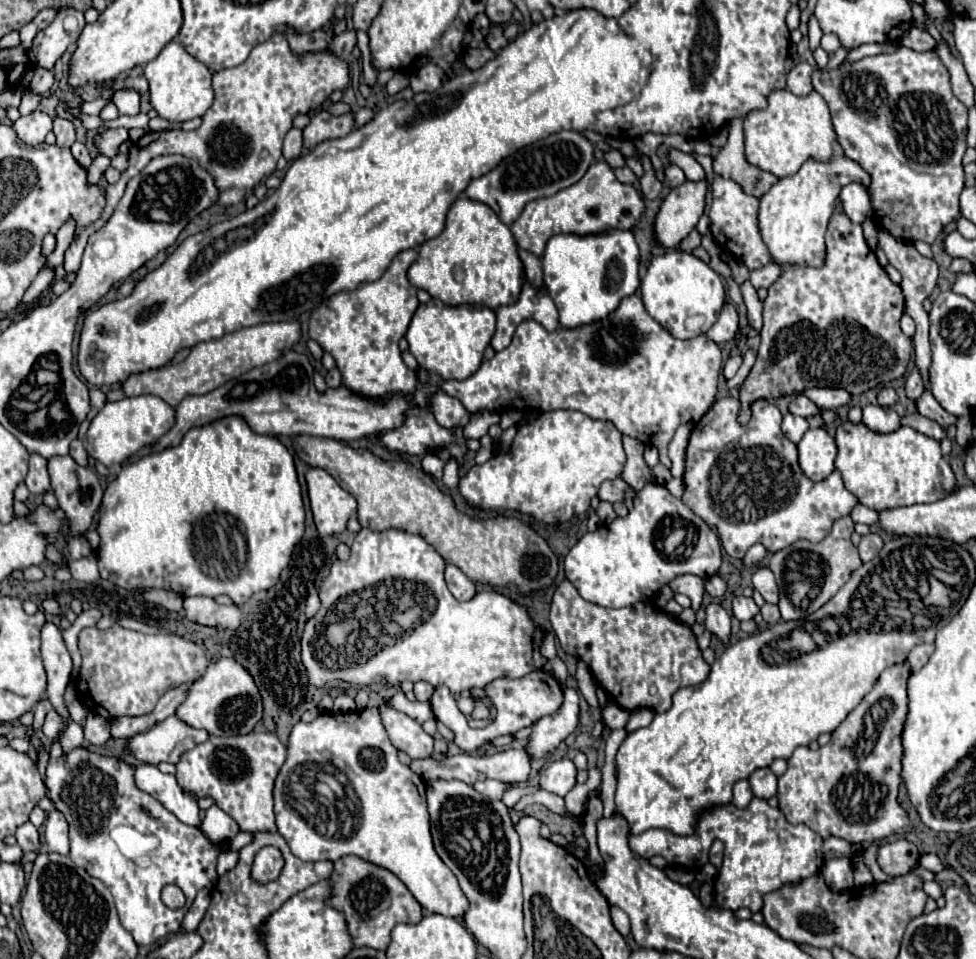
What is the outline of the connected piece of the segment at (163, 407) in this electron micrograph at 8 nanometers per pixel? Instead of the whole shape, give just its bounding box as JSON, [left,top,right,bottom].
[84,396,174,466]

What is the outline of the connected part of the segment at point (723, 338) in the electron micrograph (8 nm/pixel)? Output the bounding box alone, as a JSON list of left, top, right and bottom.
[706,302,738,344]

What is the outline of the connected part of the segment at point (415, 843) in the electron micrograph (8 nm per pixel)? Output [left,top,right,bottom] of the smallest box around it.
[274,708,468,920]

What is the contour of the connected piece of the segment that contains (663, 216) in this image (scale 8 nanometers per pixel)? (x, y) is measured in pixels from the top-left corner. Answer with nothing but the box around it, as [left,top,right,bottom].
[656,180,708,248]

